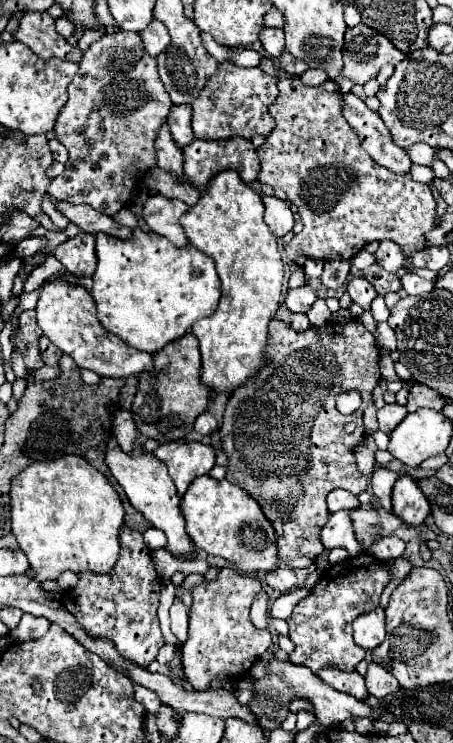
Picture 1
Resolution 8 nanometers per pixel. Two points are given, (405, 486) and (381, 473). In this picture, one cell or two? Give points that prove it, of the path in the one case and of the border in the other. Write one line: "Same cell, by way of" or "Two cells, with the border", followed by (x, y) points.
Two cells, with the border (392, 511), (391, 495), (392, 490), (394, 489), (394, 484), (396, 483), (396, 480), (398, 480), (399, 476)

